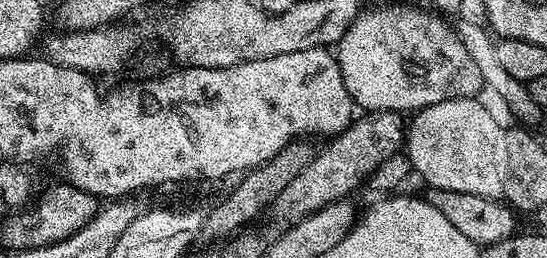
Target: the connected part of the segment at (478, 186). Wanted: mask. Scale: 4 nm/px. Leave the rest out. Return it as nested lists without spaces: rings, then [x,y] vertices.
[[[477,97],[455,98],[425,107],[410,118],[406,126],[403,151],[408,156],[415,175],[418,175],[425,185],[435,189],[451,189],[455,193],[475,193],[475,197],[501,199],[501,137],[505,129],[481,101]]]

